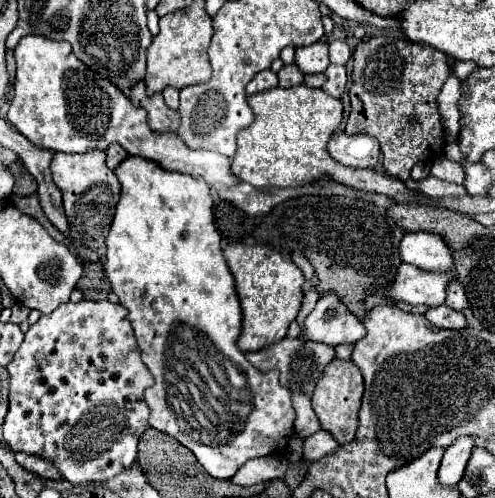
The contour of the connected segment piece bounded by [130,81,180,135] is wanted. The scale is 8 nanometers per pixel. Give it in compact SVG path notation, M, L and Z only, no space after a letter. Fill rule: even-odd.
M140 81L132 93L130 93L130 101L136 105L136 107L142 107L146 109L148 113L148 125L152 131L156 133L178 133L178 127L180 127L180 113L178 111L170 111L162 99L162 95L154 95L154 97L148 97L146 95L146 87L144 83Z

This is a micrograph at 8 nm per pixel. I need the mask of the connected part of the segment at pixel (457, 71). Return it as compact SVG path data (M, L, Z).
M458 61L458 63L452 63L452 73L456 77L460 77L462 81L466 81L478 67L472 65L472 63L464 63L464 61Z

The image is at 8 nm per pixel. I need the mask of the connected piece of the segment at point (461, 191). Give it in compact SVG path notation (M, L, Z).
M426 177L424 181L412 181L408 179L404 183L408 189L420 189L430 197L464 197L466 189L464 185L456 185L456 183L448 183L448 181L440 181L436 177Z

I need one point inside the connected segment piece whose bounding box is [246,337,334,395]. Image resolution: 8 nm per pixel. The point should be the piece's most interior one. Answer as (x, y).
(300, 363)

